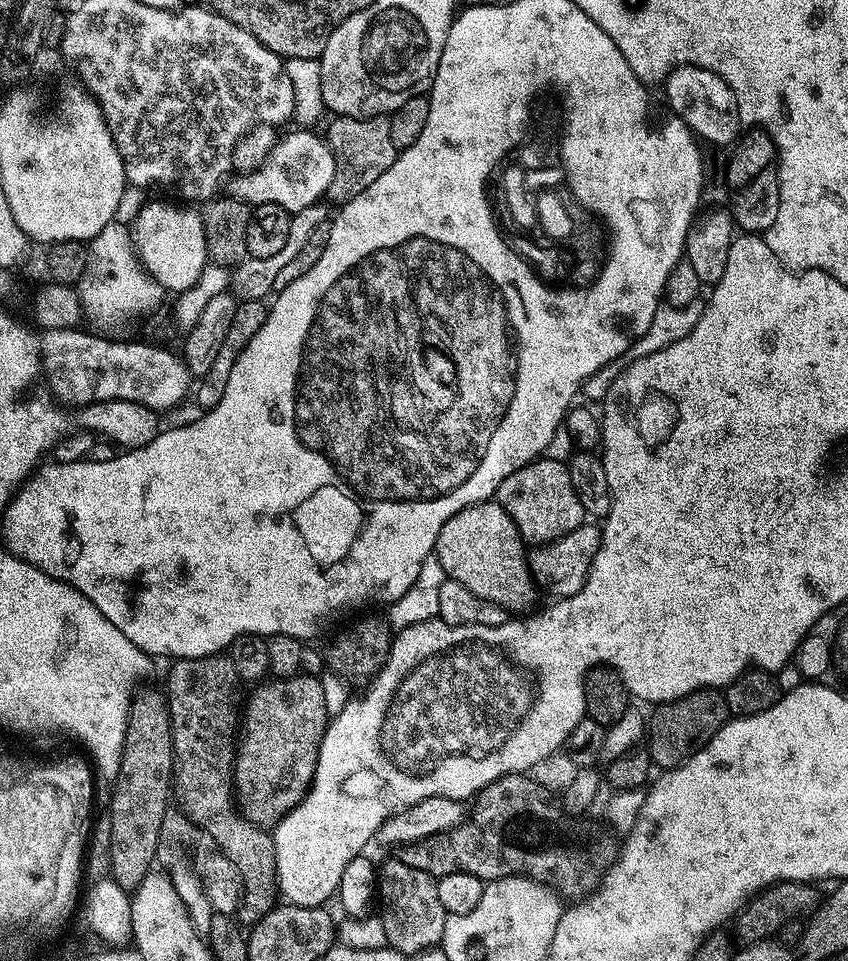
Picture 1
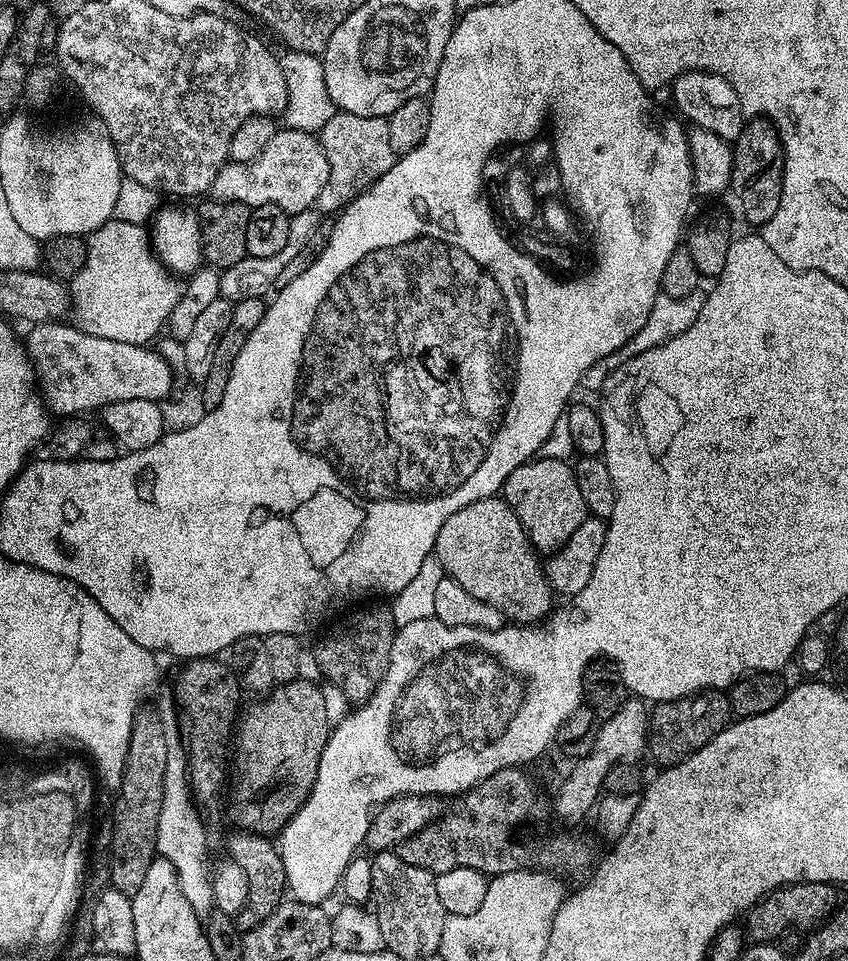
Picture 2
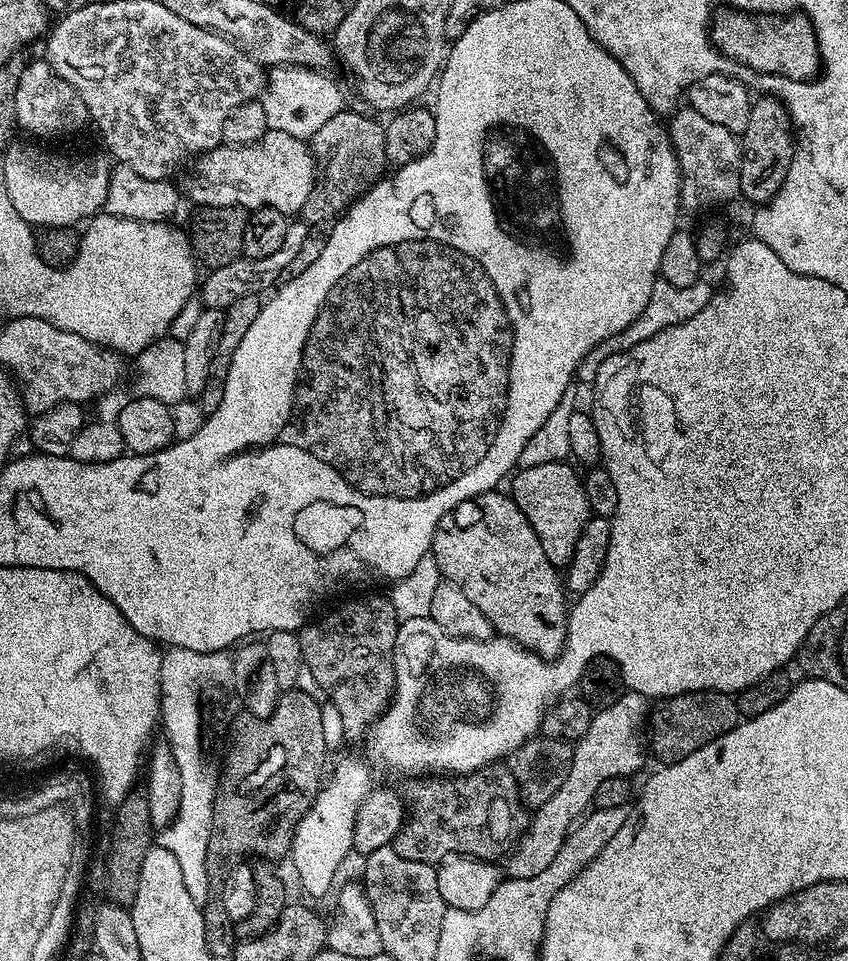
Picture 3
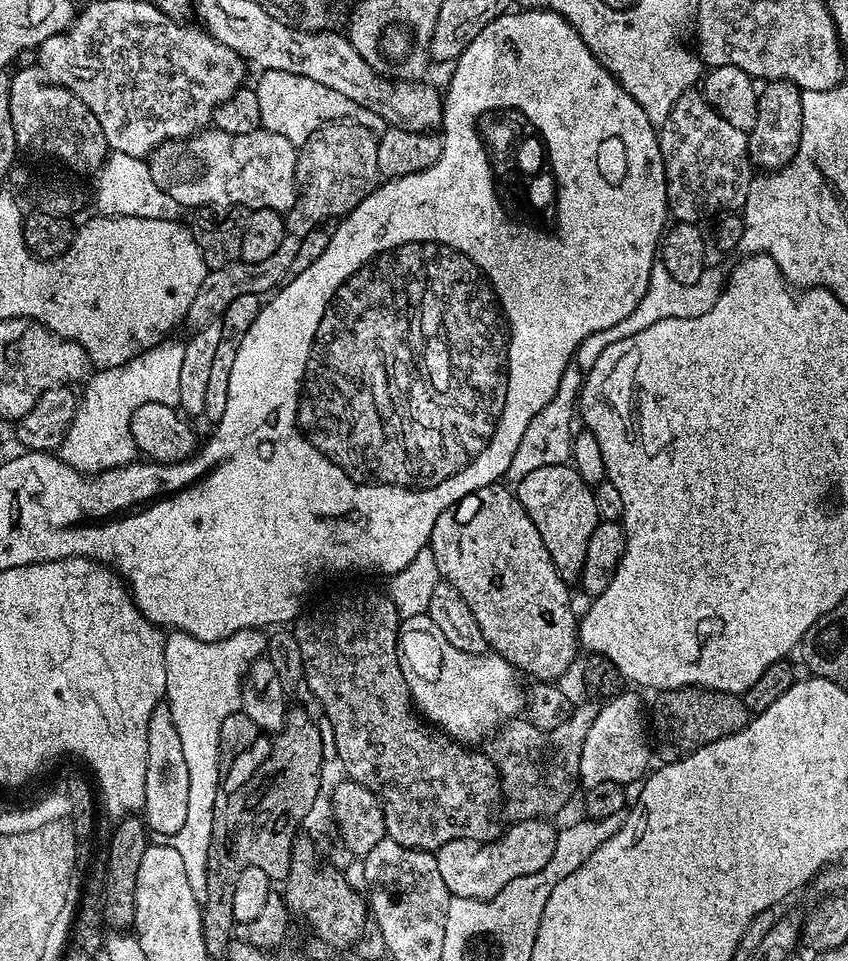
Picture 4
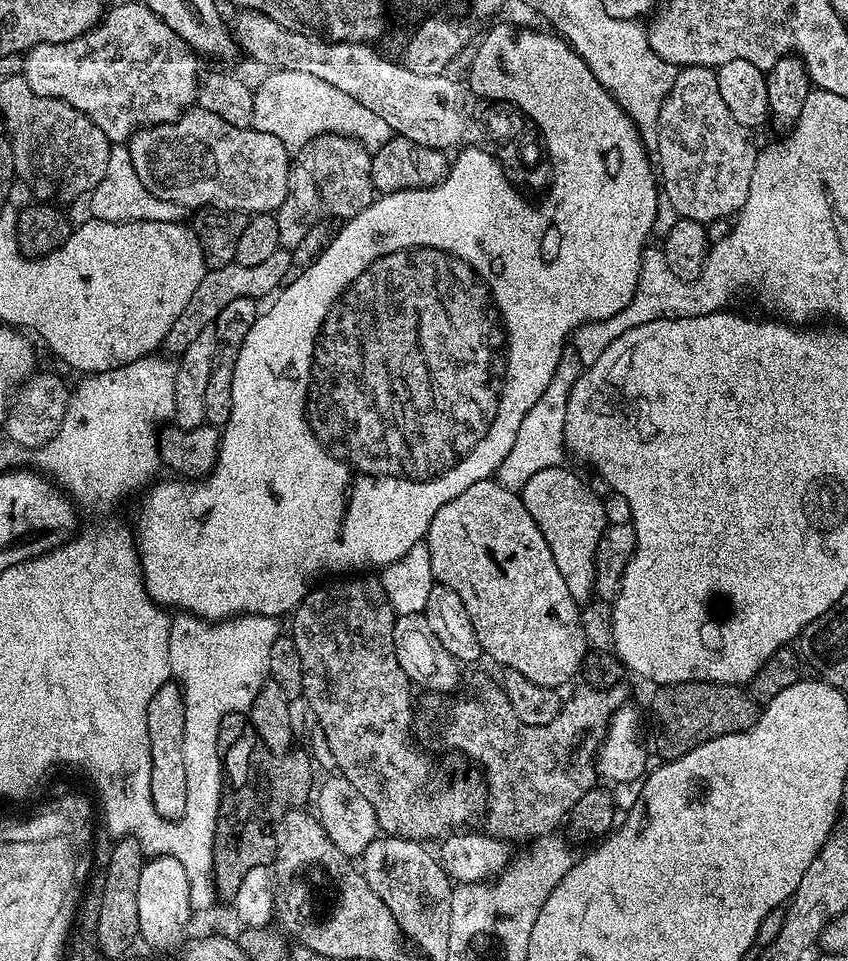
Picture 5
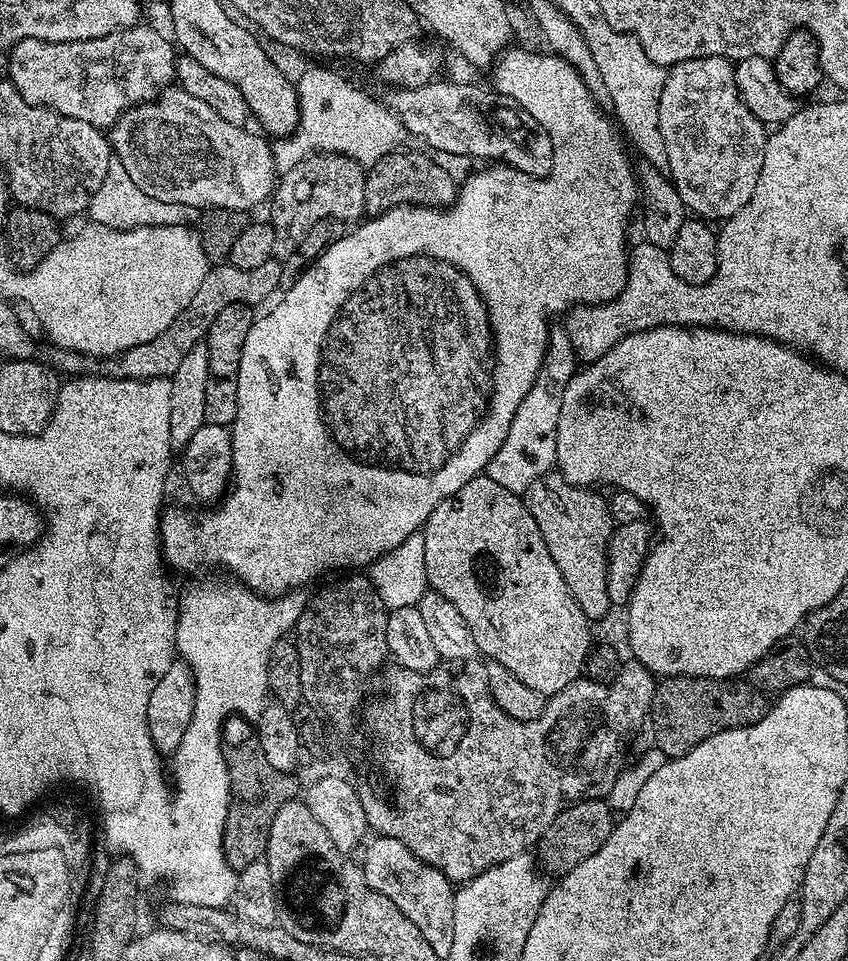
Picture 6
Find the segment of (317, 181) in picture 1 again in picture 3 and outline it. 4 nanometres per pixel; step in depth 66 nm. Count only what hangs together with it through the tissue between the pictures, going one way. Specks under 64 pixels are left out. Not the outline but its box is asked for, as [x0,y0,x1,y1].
[188,130,318,214]

